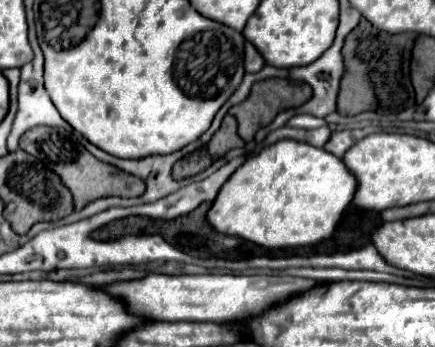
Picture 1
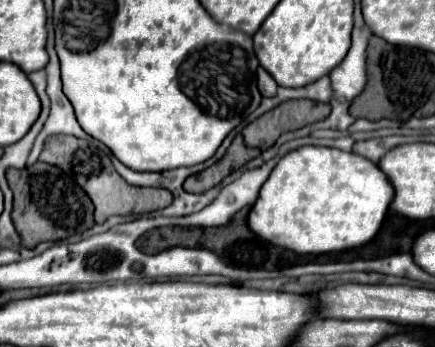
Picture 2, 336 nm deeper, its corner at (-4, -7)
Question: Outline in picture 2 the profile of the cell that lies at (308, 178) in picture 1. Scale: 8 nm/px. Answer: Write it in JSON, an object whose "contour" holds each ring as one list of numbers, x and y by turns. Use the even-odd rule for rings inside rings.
{"contour":[[302,146,282,156,262,184,248,214,248,228,262,240,298,254,350,250,376,236,392,196,386,174,370,160,336,148]]}

